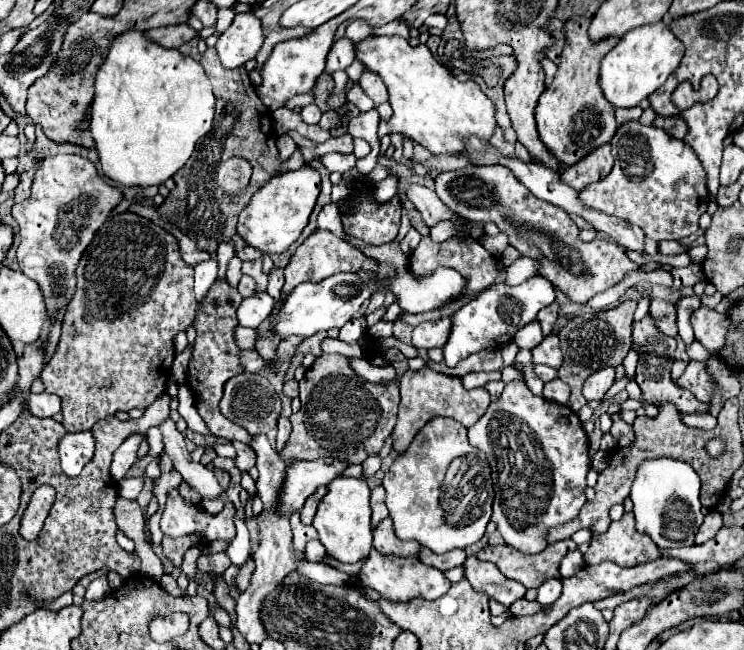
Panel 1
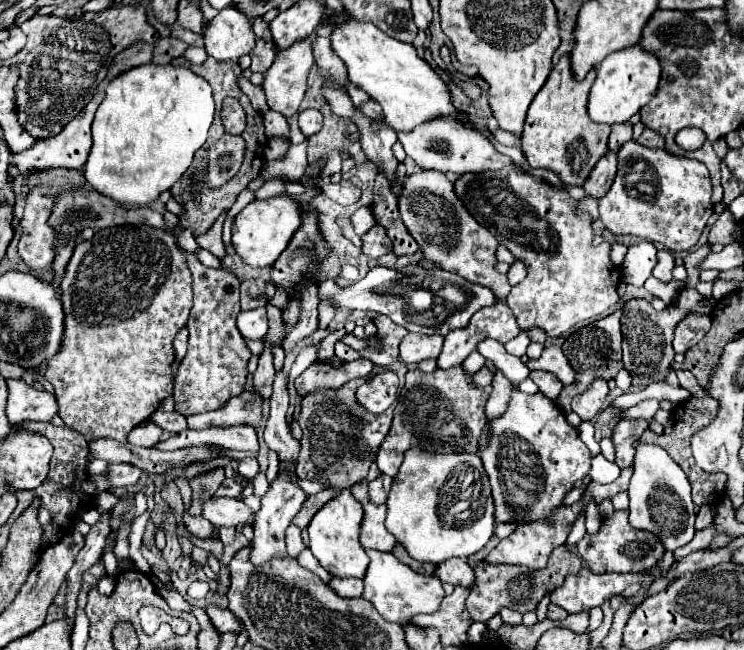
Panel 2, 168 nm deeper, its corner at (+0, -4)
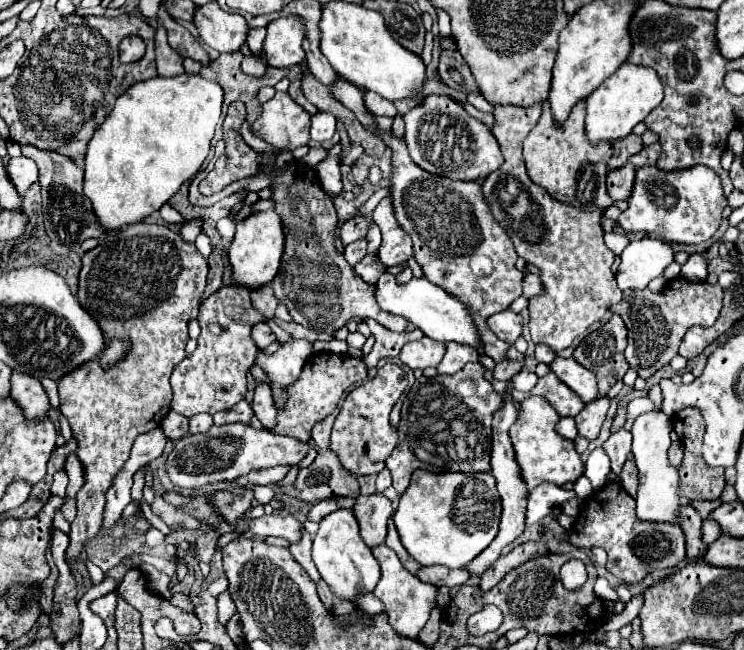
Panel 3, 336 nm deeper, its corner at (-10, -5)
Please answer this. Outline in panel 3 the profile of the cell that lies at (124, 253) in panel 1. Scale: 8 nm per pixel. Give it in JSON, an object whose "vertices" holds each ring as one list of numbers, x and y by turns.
{"vertices":[[133,223,119,231,111,231,95,249,83,253,81,261,83,267,77,291,81,307,99,323,99,329,107,341,119,339,131,343,131,347,109,369,103,369,99,359,91,359,59,379,61,411,69,419,73,435,79,441,77,457,85,471,85,485,77,493,77,517,71,523,71,545,65,553,67,565,77,563,85,543,89,543,101,529,101,517,107,503,105,495,113,485,115,475,125,467,135,437,159,427,161,417,171,409,173,389,169,377,175,365,187,357,187,323,191,319,197,319,197,311,207,283,207,259,195,249,193,243,183,241,179,233,161,225]]}

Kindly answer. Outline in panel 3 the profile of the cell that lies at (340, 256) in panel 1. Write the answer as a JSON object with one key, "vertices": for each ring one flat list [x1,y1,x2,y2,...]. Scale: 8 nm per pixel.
{"vertices":[[259,383,257,389,255,389,255,399,251,403,253,411,255,411,255,417,267,427,267,429,273,429,275,427,275,415,277,415,277,409,273,405,273,391,267,383]]}

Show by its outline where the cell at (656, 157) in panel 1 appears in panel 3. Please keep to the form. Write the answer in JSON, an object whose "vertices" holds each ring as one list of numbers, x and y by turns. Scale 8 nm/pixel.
{"vertices":[[643,165,635,173,633,193,627,199,629,207,619,215,619,227,627,233,653,233,667,243,699,245,709,241,721,225,721,213,727,199,721,189,721,179,709,167,695,165,691,169,663,171,657,165]]}

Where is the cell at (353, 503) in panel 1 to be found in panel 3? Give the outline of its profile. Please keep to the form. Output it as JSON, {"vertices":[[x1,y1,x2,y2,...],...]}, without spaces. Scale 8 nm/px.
{"vertices":[[339,509,323,517,323,521,319,523,319,531,313,539,313,561,319,569,319,575,331,585,335,595,351,601,359,593,373,591,381,575,377,559,359,535,359,525,353,509]]}

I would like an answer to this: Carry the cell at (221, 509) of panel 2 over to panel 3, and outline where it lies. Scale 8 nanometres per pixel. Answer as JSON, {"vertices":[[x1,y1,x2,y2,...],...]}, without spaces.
{"vertices":[[263,515,255,519,247,519,247,527,257,537,283,537,289,543,297,543,301,539,301,521,293,515]]}

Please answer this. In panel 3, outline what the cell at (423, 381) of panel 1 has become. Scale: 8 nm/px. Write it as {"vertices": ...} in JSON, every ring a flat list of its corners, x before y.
{"vertices":[[467,363,455,375,419,377,407,391,397,427,399,443,385,465,393,475,393,487,401,495,409,487,415,469,443,471,487,471,491,453,491,417,501,407,501,395,483,377,481,363]]}

